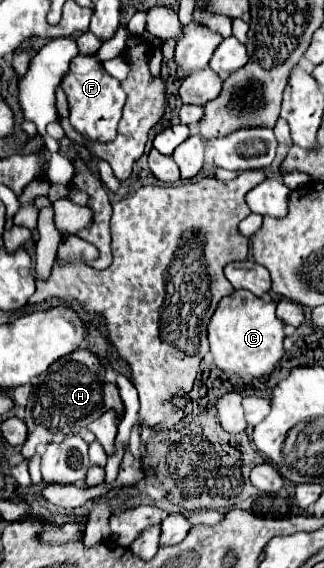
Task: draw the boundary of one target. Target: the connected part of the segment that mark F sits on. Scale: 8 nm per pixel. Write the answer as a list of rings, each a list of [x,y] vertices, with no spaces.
[[[77,54],[69,64],[69,72],[61,80],[61,88],[67,94],[71,126],[89,142],[113,142],[125,104],[125,92],[119,80],[105,72],[101,60],[95,54]]]

